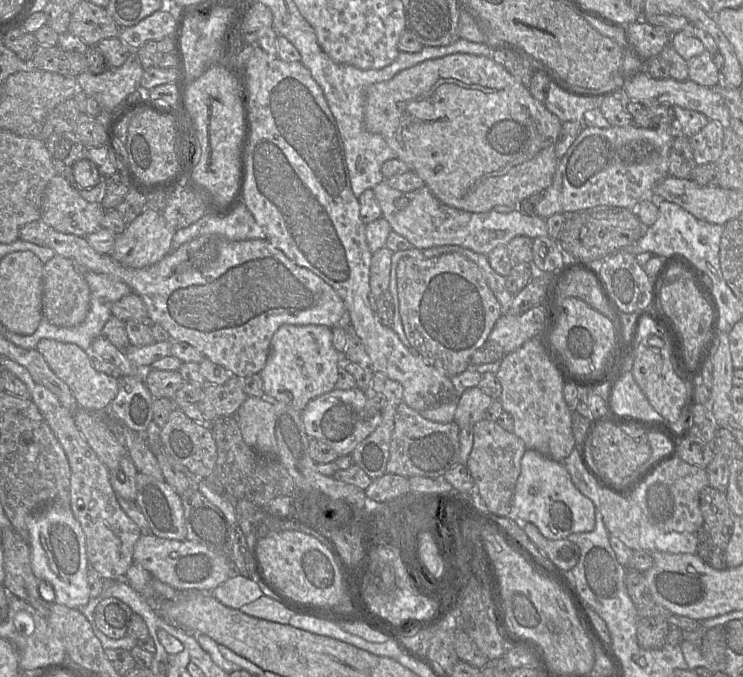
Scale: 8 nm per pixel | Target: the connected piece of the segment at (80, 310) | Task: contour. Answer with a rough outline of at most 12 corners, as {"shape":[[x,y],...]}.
{"shape":[[55,255],[43,267],[42,315],[82,323],[90,306],[83,270]]}

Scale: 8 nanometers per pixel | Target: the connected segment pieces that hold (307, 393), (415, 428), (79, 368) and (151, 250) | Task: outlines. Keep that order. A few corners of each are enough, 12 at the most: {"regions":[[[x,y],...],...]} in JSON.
{"regions":[[[285,324],[259,373],[264,396],[302,412],[335,389],[331,328]],[[402,401],[386,473],[443,476],[460,463],[456,422]],[[43,338],[37,351],[78,406],[107,412],[119,379],[97,371],[73,343]],[[145,210],[116,234],[110,255],[144,268],[172,250],[176,230]]]}

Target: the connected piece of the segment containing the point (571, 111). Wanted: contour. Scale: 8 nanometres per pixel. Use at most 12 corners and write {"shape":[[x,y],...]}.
{"shape":[[551,80],[544,105],[561,122],[582,122],[600,99],[568,94]]}

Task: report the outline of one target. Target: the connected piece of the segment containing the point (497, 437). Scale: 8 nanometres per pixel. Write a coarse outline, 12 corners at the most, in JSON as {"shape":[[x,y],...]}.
{"shape":[[473,426],[466,467],[488,511],[512,516],[524,441]]}

